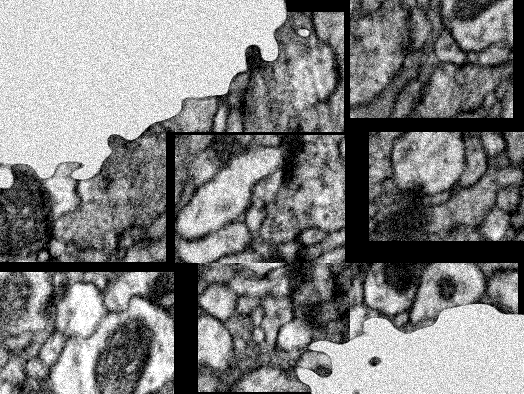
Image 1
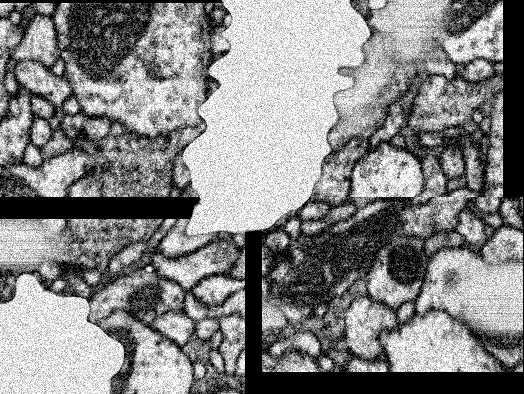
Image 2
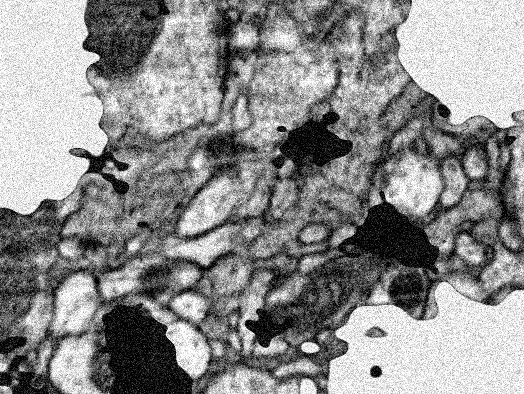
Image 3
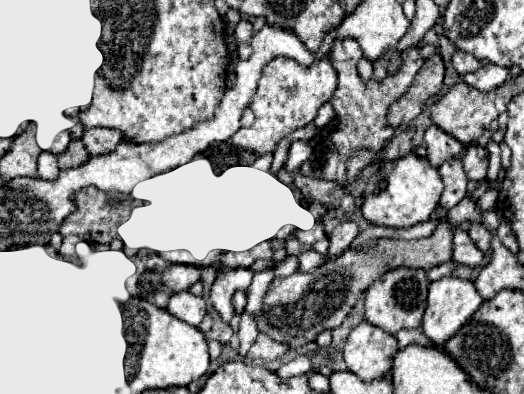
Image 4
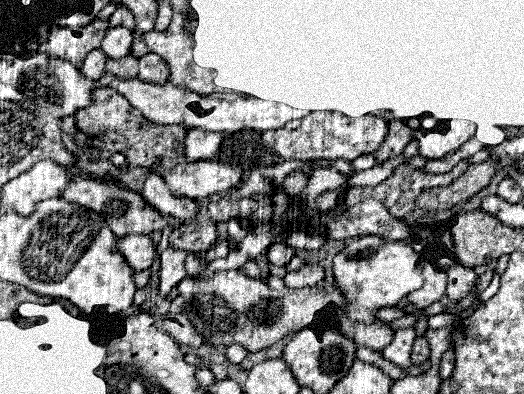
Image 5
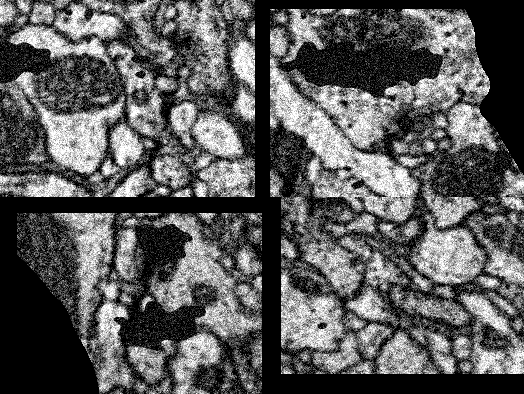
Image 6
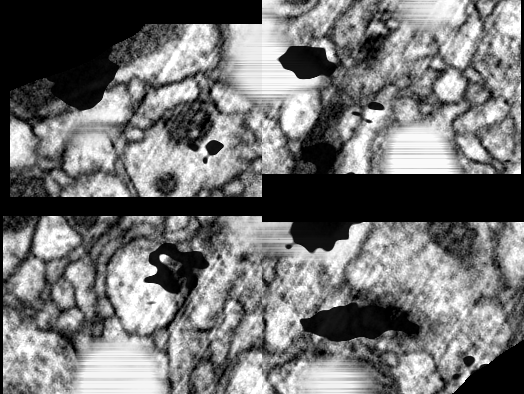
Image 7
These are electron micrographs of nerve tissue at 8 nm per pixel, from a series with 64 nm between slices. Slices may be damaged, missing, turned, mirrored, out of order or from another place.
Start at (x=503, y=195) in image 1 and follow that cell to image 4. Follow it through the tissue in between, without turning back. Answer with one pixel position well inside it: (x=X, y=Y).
(x=480, y=235)

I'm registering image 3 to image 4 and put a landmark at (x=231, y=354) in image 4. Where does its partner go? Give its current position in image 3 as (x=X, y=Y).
(x=231, y=354)

